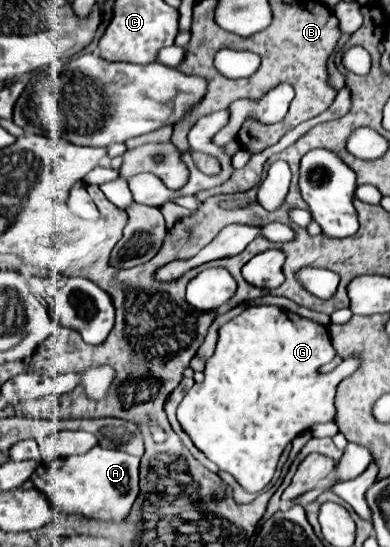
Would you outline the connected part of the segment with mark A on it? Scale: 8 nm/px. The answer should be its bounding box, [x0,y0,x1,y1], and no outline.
[34,447,140,519]

